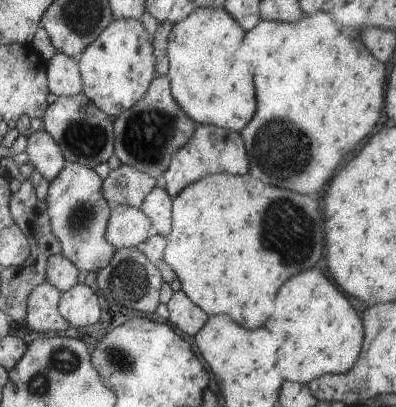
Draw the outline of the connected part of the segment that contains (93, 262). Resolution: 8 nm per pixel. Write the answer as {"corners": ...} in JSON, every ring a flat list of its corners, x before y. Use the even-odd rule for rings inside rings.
{"corners":[[67,163,48,187,45,198,52,233,60,240,61,255,72,261,78,270,99,273,114,260,116,248,107,238,112,204,103,193,103,178,94,169]]}

